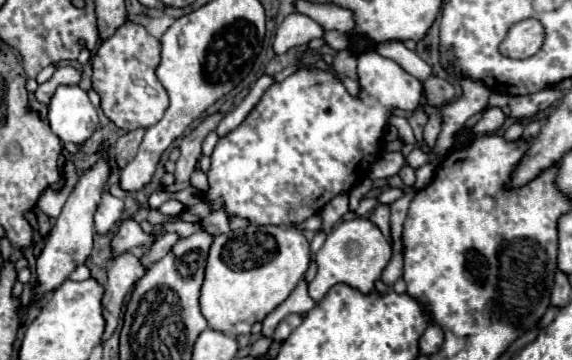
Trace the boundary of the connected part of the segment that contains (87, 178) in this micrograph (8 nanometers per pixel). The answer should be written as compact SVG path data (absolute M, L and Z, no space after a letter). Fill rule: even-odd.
M101 157L93 163L93 167L89 167L85 173L79 175L79 181L75 183L71 195L67 197L63 211L57 217L57 221L49 233L49 239L37 259L37 275L39 275L37 277L39 279L37 299L43 297L47 291L57 289L77 265L85 263L87 255L91 253L91 249L93 249L93 215L101 201L101 193L105 191L105 183L111 177L111 171L113 169L109 163L109 157Z

